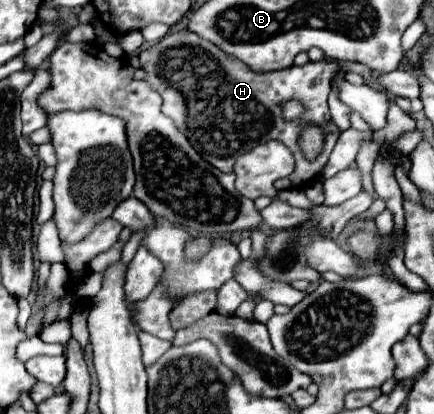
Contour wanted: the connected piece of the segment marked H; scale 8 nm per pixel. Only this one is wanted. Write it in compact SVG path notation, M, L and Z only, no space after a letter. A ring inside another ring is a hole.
M182 29L176 33L166 35L162 41L158 41L156 45L144 49L140 53L140 61L144 71L148 73L146 81L160 91L164 105L162 105L162 113L168 115L176 127L180 131L184 131L184 135L190 139L192 147L208 161L212 163L216 169L224 171L224 173L232 173L234 161L238 155L242 155L244 151L256 147L256 143L260 141L268 141L268 139L278 139L282 141L296 157L296 169L288 179L280 179L278 181L278 189L290 189L290 187L304 187L302 183L308 183L312 177L316 177L324 165L328 163L330 151L334 147L334 141L338 139L338 129L336 125L330 121L330 113L328 113L328 83L332 81L334 73L340 69L336 61L310 61L302 67L292 65L280 71L272 71L272 73L254 73L248 65L240 63L238 59L232 59L230 55L226 55L224 51L220 51L214 43L208 43L206 39L200 39L196 33ZM288 99L298 99L304 107L306 113L302 115L302 123L316 123L316 127L320 127L324 131L324 147L322 153L316 159L306 159L304 153L300 151L298 139L300 139L300 123L284 123L282 119L282 109L280 103L288 101Z

